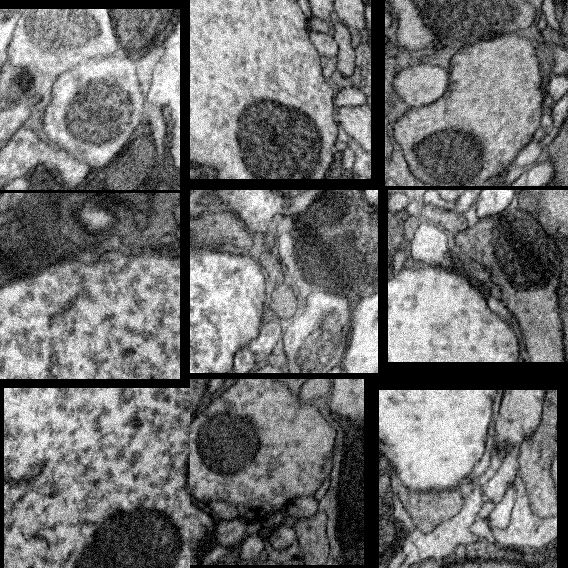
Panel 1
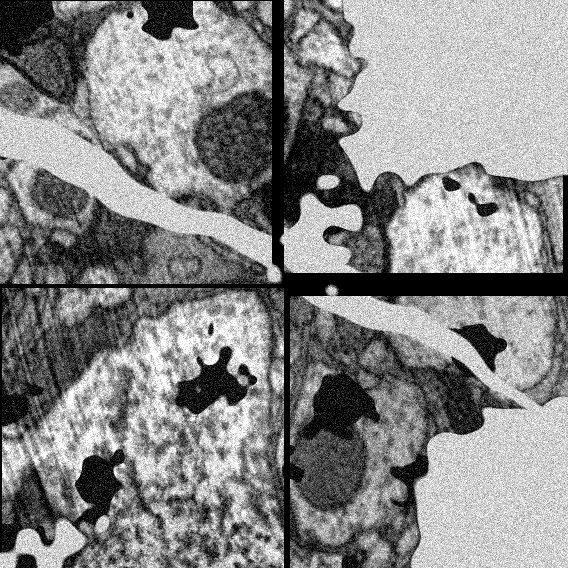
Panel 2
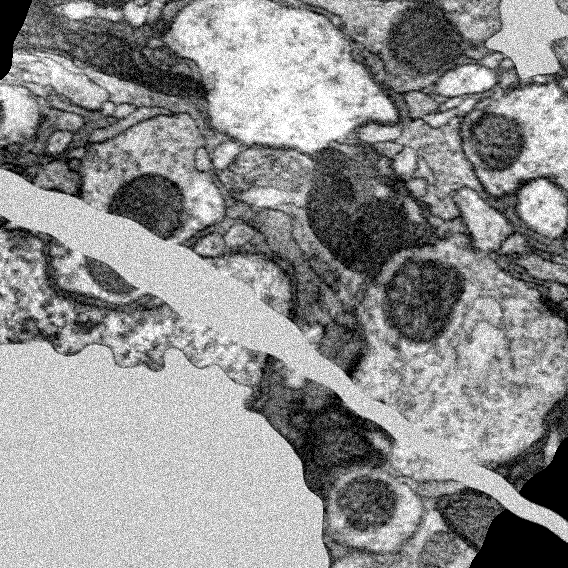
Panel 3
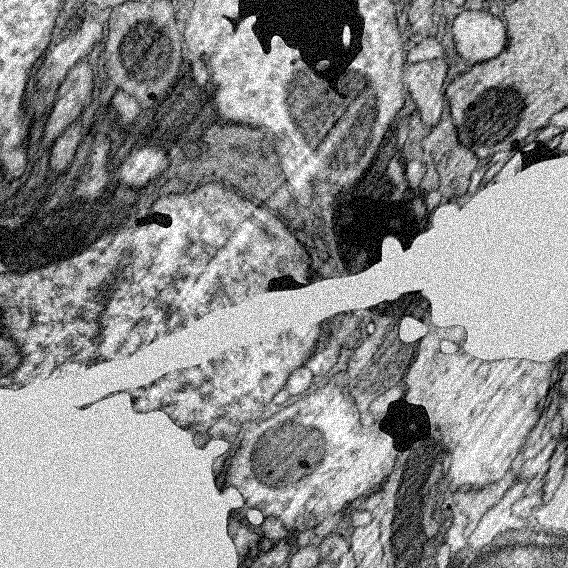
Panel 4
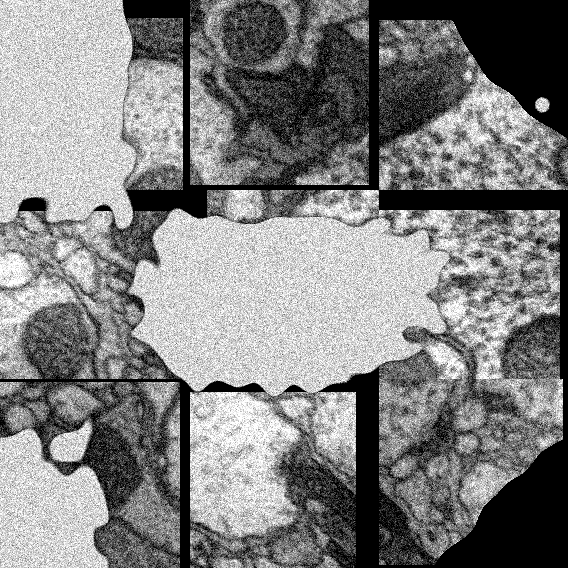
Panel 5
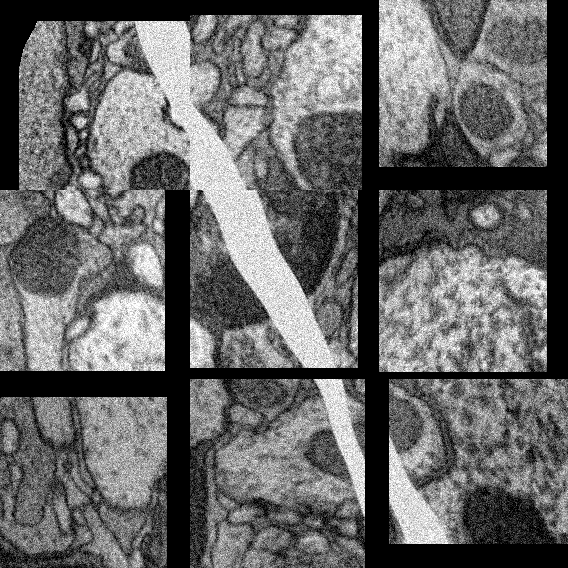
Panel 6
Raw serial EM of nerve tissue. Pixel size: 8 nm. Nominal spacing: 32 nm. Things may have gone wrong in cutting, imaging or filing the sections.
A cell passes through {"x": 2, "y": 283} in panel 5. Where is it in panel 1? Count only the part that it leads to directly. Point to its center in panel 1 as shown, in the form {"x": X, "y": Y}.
{"x": 420, "y": 84}

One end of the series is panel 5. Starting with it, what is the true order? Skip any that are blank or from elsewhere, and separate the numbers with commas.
5, 1, 6, 4, 2, 3

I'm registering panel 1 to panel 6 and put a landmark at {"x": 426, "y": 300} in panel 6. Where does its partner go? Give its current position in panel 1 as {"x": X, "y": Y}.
{"x": 167, "y": 307}

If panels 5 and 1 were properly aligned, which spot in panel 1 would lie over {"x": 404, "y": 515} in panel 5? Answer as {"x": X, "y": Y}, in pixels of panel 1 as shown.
{"x": 337, "y": 537}

